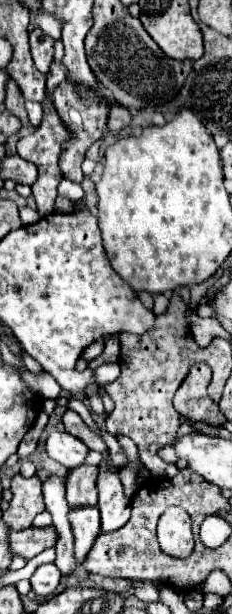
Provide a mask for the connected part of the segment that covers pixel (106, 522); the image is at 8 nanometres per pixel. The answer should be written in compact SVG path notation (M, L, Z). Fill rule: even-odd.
M108 456L100 464L98 474L98 510L102 514L102 530L118 530L130 520L130 500L124 496L118 470L108 468Z

